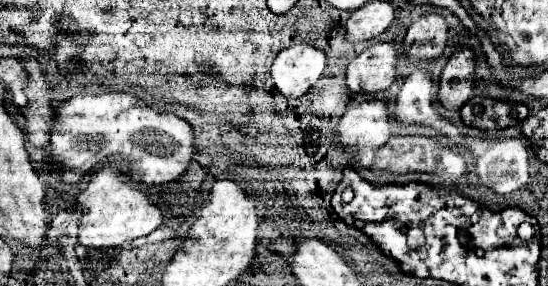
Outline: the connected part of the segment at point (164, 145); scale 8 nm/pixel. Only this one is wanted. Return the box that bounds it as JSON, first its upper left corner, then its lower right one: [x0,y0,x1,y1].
[50,93,196,185]

